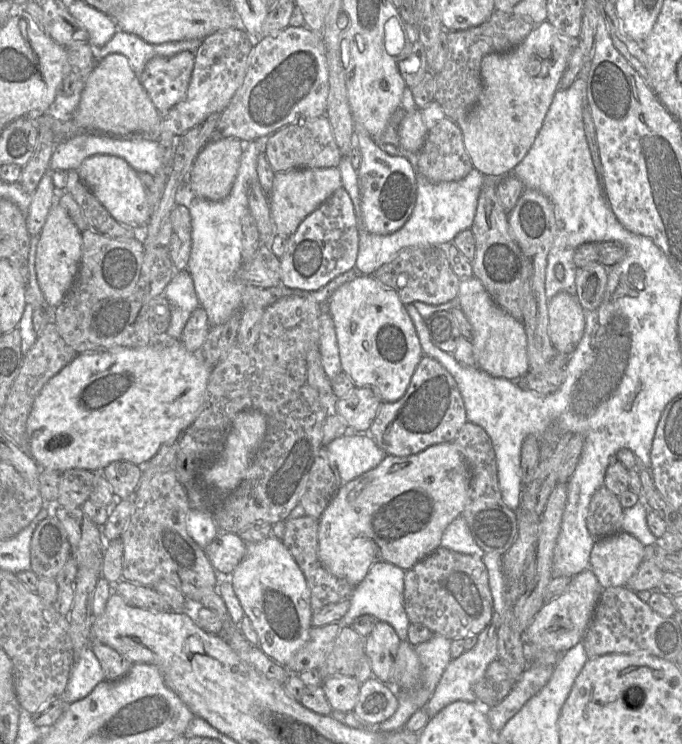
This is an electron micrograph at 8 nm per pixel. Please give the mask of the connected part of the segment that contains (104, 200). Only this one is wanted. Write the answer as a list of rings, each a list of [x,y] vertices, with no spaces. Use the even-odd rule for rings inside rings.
[[[93,155],[86,158],[78,172],[88,189],[110,215],[125,227],[141,229],[151,217],[151,207],[138,173],[122,158],[112,155]]]

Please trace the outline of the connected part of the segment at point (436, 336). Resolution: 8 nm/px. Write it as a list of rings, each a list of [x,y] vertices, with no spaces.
[[[450,311],[434,312],[425,320],[432,343],[452,354],[461,337],[458,323]]]

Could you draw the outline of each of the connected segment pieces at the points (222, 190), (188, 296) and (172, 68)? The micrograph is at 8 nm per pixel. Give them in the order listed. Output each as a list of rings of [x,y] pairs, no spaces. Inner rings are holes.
[[[237,138],[209,140],[188,174],[193,196],[210,201],[224,199],[232,188],[241,154],[241,142]]]
[[[187,268],[175,274],[164,290],[164,297],[168,300],[171,311],[171,321],[166,333],[179,340],[190,316],[200,306]]]
[[[182,51],[170,57],[153,57],[145,65],[138,78],[160,114],[186,94],[194,61],[194,52]]]

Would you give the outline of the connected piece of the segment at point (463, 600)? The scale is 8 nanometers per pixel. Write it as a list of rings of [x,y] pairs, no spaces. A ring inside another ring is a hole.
[[[438,547],[406,571],[404,607],[410,623],[421,624],[434,634],[450,640],[478,635],[493,615],[493,598],[484,562],[478,557]]]

